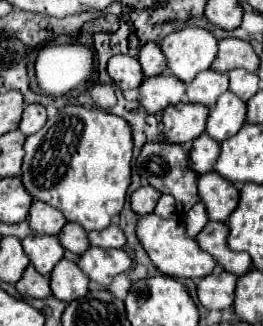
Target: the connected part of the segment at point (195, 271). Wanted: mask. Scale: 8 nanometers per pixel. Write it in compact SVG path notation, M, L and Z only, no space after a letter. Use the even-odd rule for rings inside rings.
M154 213L144 215L136 223L136 235L138 235L144 251L148 253L152 265L162 275L168 275L174 279L202 279L216 269L216 261L208 253L202 253L198 249L198 243L194 243L194 239L184 235L184 223L180 217L160 219Z

